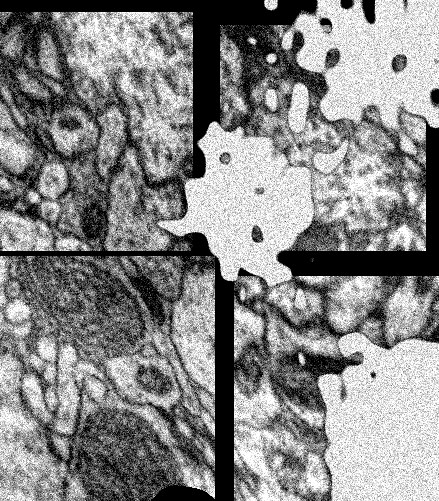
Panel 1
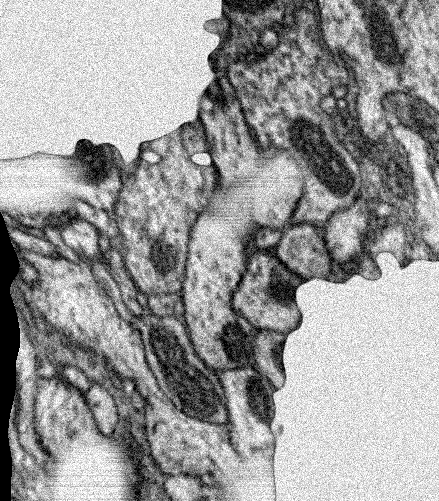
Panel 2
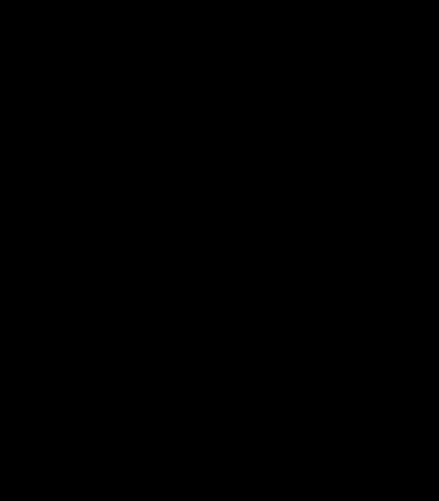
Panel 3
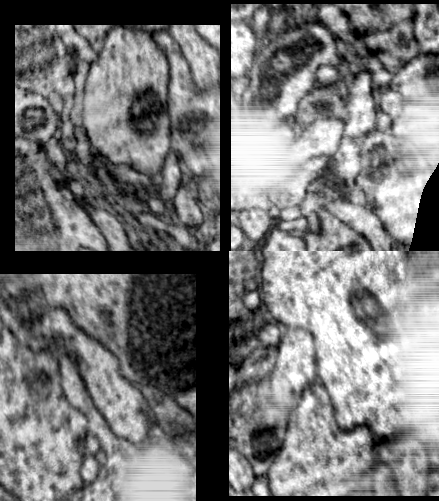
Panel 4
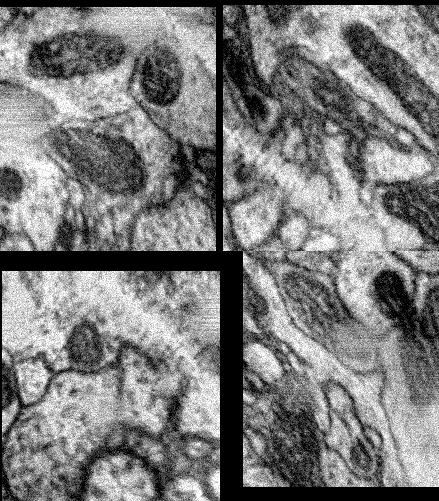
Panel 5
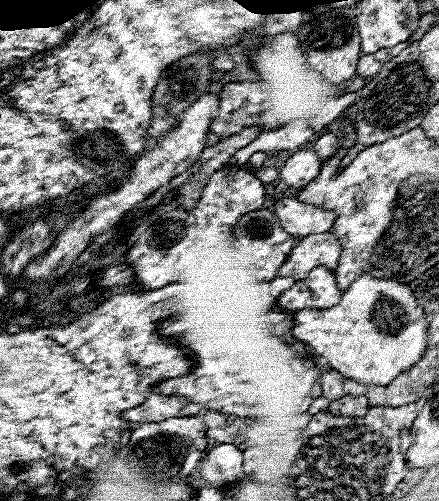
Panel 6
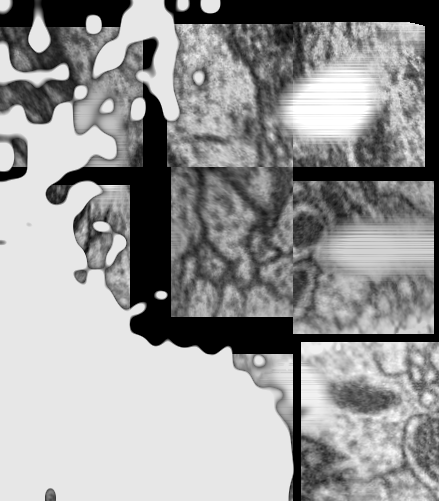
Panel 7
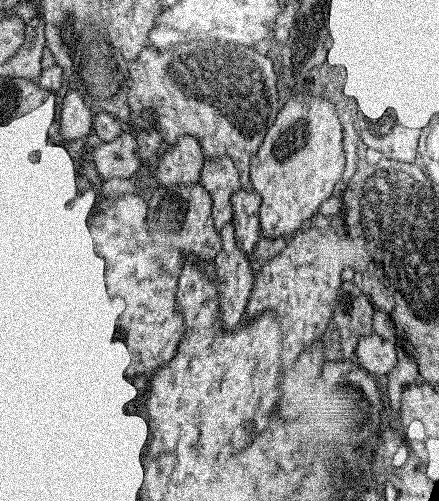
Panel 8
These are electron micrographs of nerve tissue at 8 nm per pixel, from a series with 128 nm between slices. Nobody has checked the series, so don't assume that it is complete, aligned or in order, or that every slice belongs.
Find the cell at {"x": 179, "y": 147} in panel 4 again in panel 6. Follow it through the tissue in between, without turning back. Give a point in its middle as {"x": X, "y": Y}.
{"x": 394, "y": 218}

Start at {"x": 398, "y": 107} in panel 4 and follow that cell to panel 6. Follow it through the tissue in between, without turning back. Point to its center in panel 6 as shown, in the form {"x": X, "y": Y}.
{"x": 367, "y": 65}

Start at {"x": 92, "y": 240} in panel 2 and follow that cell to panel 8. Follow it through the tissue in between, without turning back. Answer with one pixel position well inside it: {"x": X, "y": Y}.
{"x": 376, "y": 355}

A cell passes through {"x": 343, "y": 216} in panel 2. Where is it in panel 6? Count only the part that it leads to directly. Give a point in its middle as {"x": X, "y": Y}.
{"x": 300, "y": 220}

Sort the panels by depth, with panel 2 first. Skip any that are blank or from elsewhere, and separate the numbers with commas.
2, 5, 7, 6, 8, 1, 4

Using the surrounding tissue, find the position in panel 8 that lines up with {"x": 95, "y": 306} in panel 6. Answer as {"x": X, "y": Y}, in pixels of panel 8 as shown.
{"x": 155, "y": 402}

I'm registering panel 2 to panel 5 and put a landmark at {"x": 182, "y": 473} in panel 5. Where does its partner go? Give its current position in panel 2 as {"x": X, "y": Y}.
{"x": 254, "y": 253}

